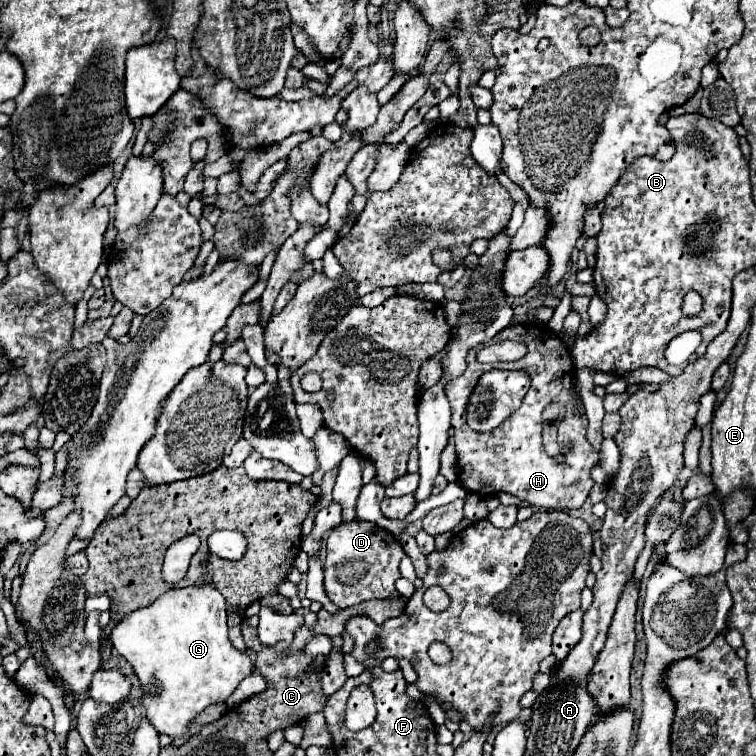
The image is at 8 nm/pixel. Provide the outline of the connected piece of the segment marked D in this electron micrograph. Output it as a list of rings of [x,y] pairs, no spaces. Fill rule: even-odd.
[[[342,522],[332,528],[326,540],[326,562],[324,562],[324,590],[326,596],[338,608],[350,608],[358,602],[372,598],[390,598],[396,596],[394,582],[400,578],[400,560],[404,550],[400,542],[384,528],[374,522]],[[360,564],[366,566],[366,572],[360,574]]]

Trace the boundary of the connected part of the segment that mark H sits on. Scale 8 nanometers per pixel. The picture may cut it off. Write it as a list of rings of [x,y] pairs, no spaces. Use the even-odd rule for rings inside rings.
[[[536,324],[508,326],[481,346],[489,346],[507,339],[522,340],[528,346],[528,354],[512,364],[480,364],[476,360],[478,348],[472,348],[466,356],[464,374],[452,378],[444,386],[446,398],[452,406],[452,428],[454,428],[454,442],[456,442],[456,454],[458,454],[458,480],[468,492],[476,492],[482,496],[492,496],[502,490],[502,492],[514,494],[516,498],[520,498],[530,506],[544,508],[544,510],[580,508],[594,484],[590,480],[590,468],[598,464],[598,456],[592,452],[592,446],[586,440],[588,420],[584,416],[584,408],[580,406],[578,414],[572,408],[574,364],[570,358],[570,350],[556,334],[550,332],[548,326],[536,326]],[[490,368],[526,370],[532,378],[532,386],[524,396],[522,406],[506,422],[502,422],[494,432],[478,434],[478,432],[472,432],[466,424],[466,416],[464,416],[466,398],[470,396],[470,390],[474,388],[474,382],[478,382],[480,374]],[[552,402],[560,402],[566,406],[566,416],[558,428],[558,442],[562,446],[562,452],[566,452],[564,464],[558,464],[542,448],[542,412]],[[564,440],[570,440],[572,448],[566,448]]]

